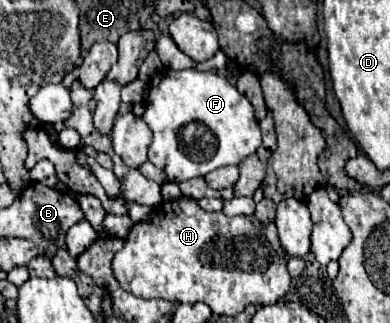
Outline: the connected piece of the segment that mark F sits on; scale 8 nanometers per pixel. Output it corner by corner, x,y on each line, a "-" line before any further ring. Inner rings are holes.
167,69
165,75
155,75
149,87
143,121
153,131
149,161
155,167
163,169
167,179
175,183
193,177
205,177
209,171
219,169
223,165
239,165
261,145
261,131
259,123
255,121
251,103
247,101
247,97
239,95
239,91
227,79
215,75
213,71
201,73
197,69
183,69
183,71
-
191,121
203,123
215,135
217,151
213,155
213,161
193,161
179,149
177,131

